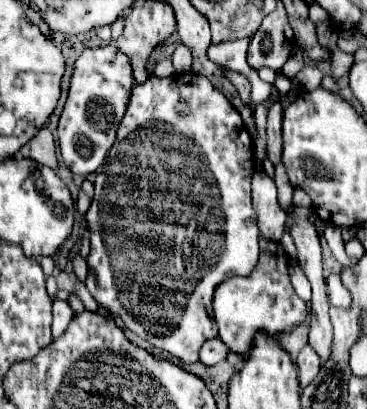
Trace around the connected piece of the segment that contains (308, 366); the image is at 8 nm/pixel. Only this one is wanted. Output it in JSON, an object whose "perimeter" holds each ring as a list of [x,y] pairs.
{"perimeter":[[[306,345],[306,347],[300,351],[296,363],[298,363],[298,369],[300,369],[300,385],[306,387],[306,385],[316,377],[318,369],[320,369],[320,357],[314,353],[312,347]]]}

